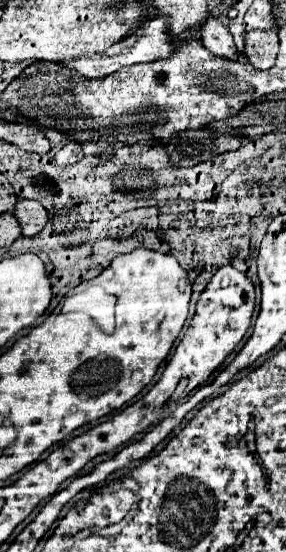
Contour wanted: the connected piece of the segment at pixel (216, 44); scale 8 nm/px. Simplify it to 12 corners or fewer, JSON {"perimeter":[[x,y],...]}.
{"perimeter":[[217,16],[201,32],[201,42],[219,58],[239,60],[233,36]]}

